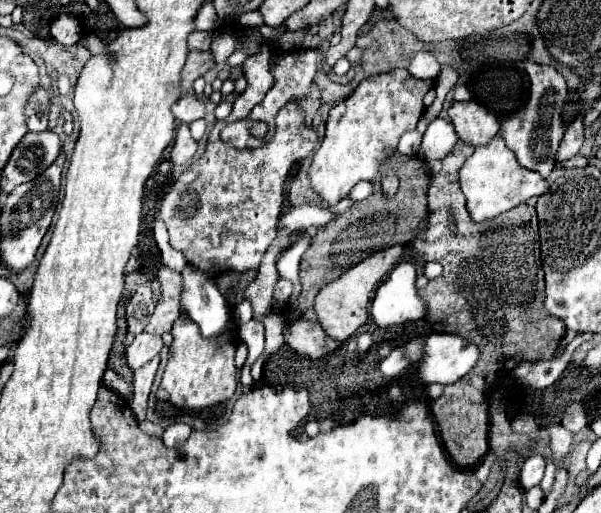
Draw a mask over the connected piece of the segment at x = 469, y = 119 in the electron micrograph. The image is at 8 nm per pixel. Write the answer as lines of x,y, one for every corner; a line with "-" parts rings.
454,102
448,110
458,138
468,146
488,144
500,130
500,124
492,112
478,102

